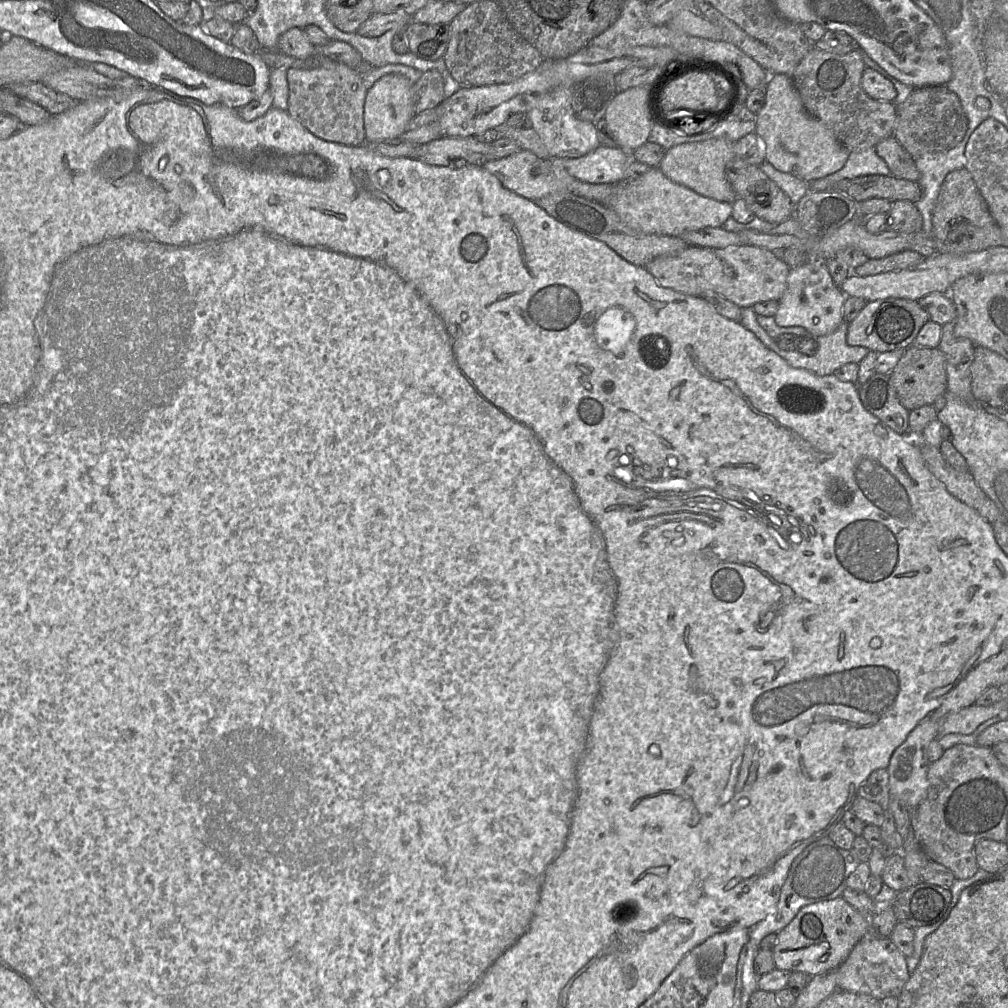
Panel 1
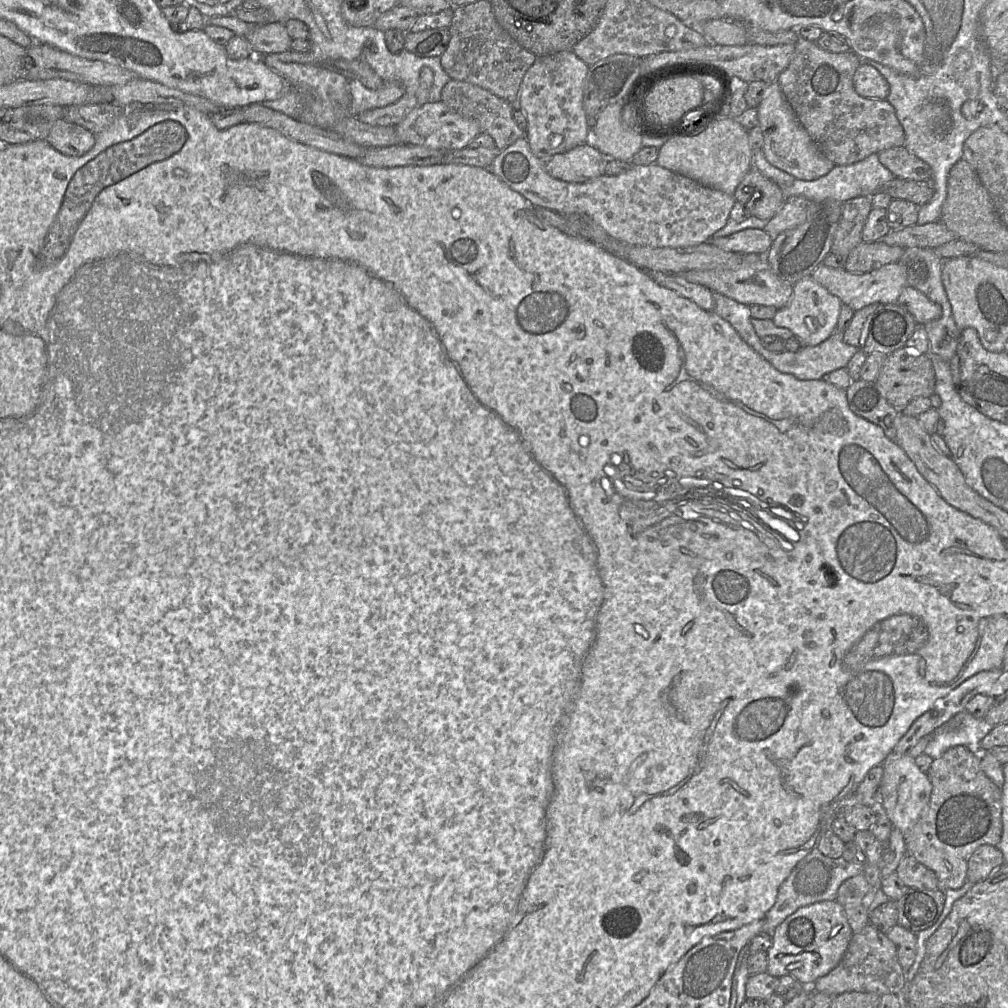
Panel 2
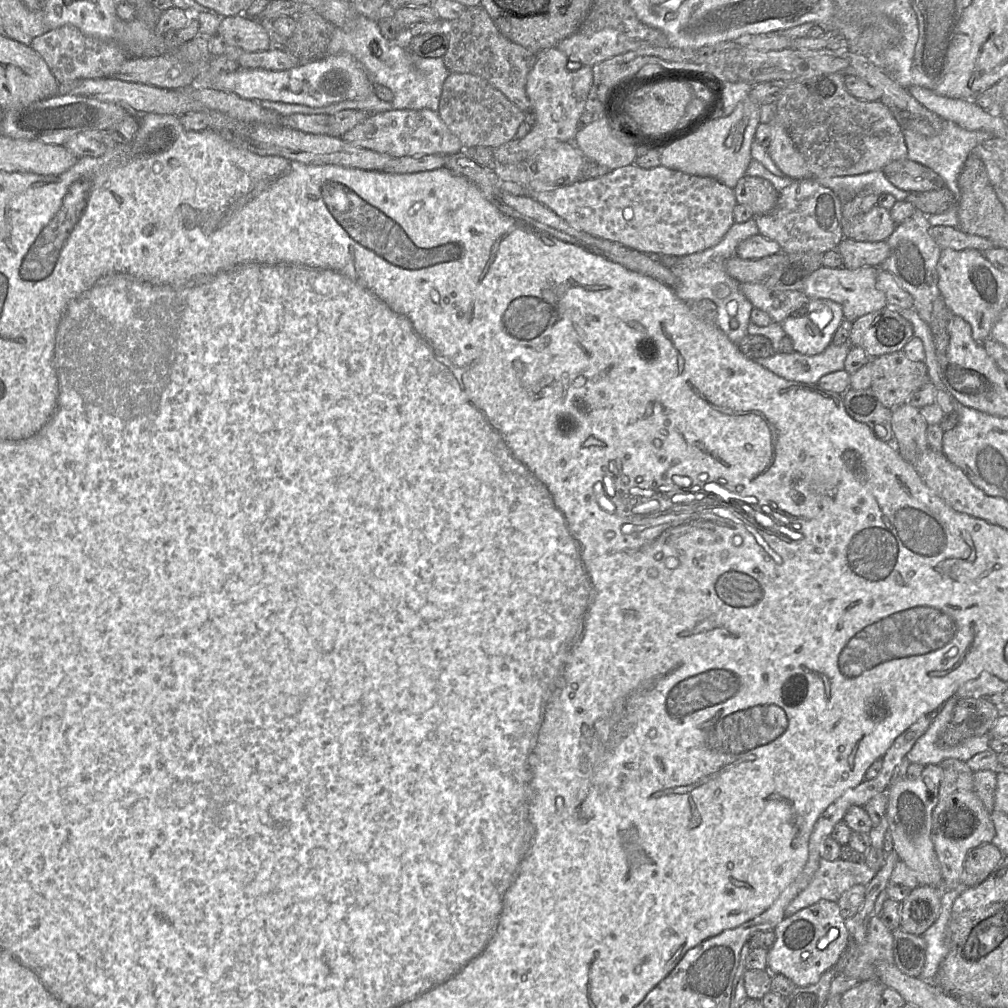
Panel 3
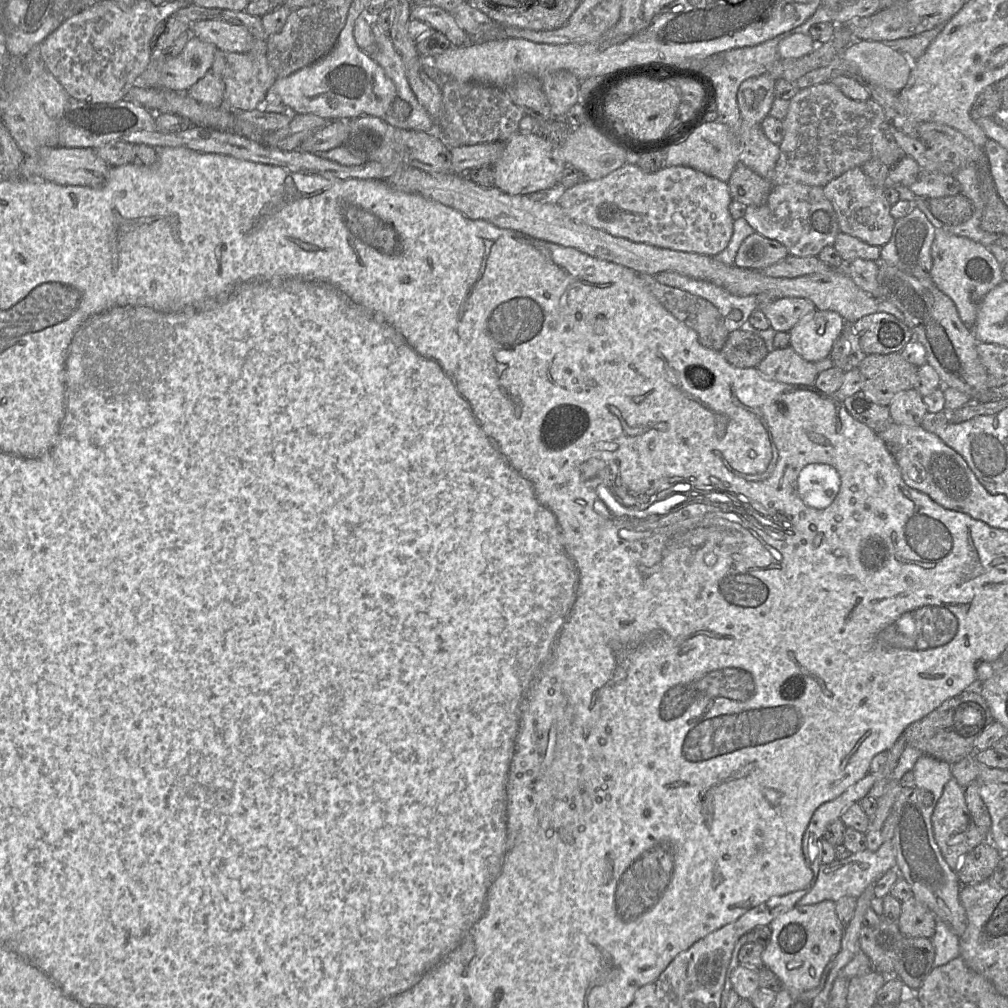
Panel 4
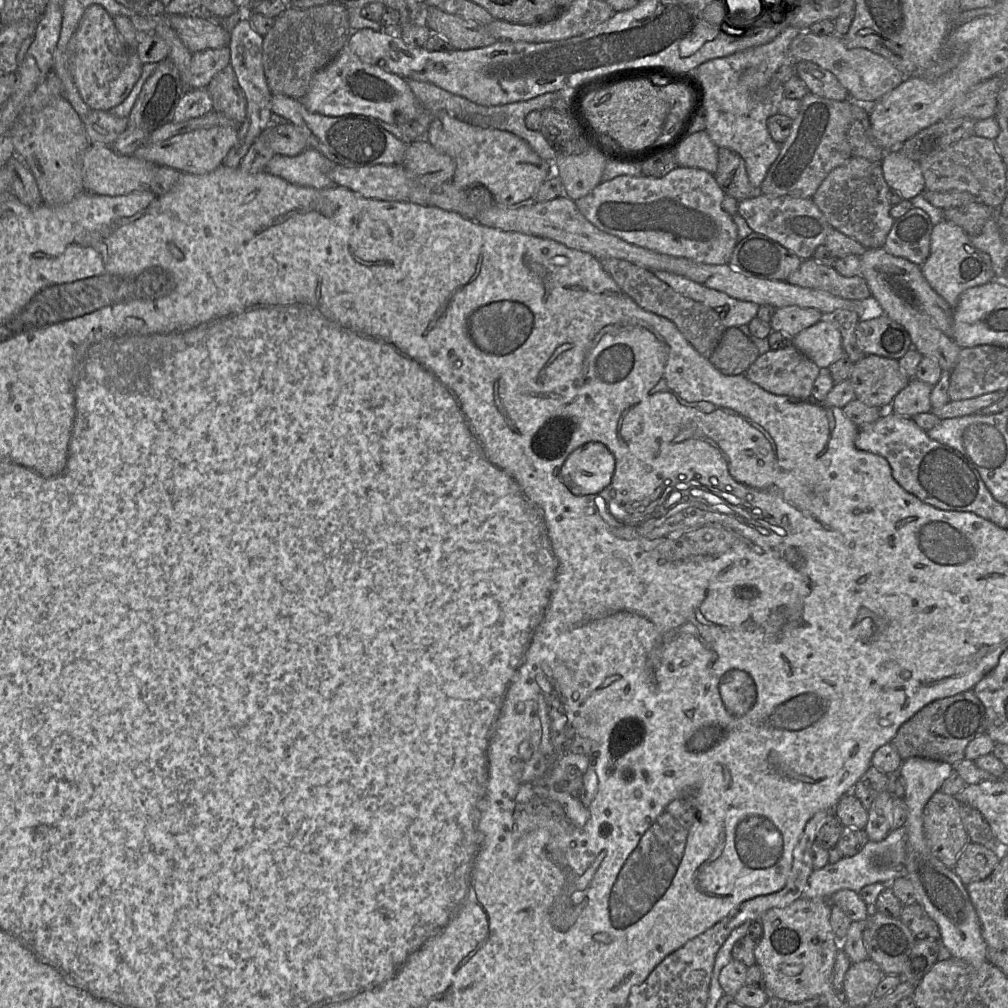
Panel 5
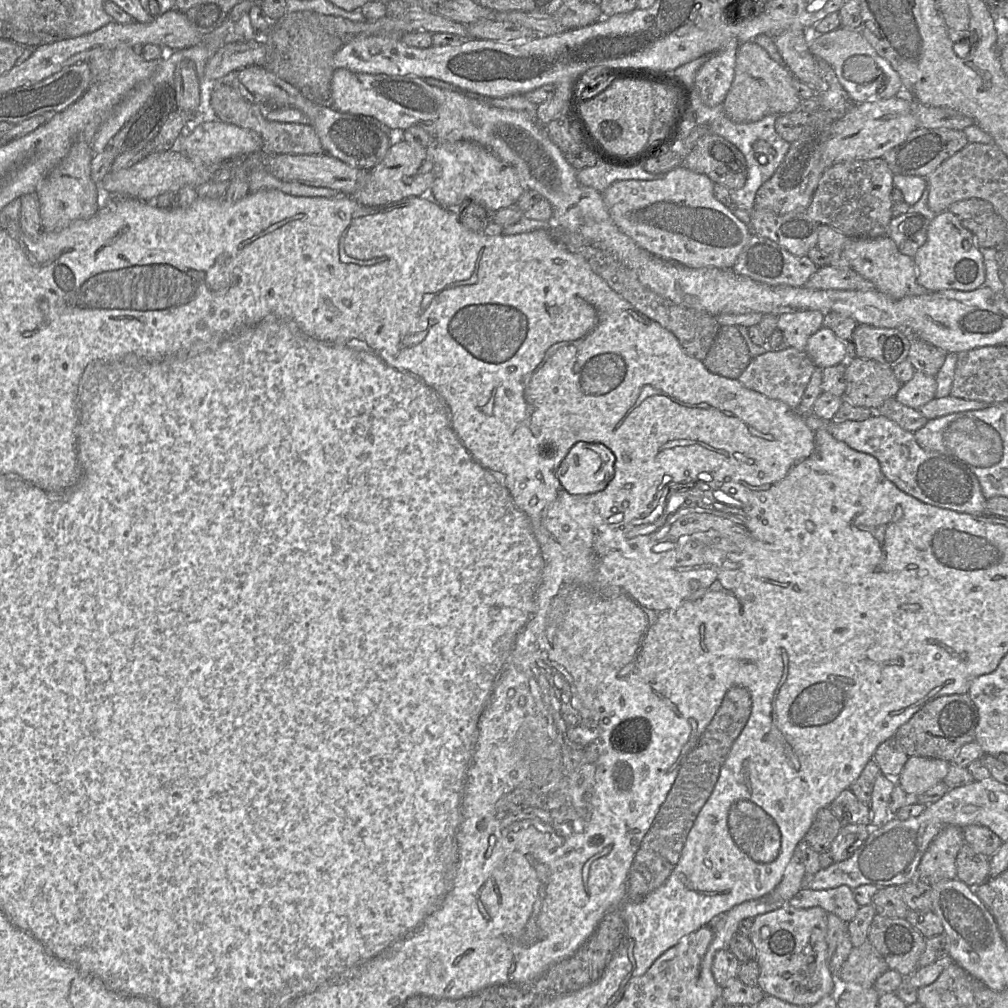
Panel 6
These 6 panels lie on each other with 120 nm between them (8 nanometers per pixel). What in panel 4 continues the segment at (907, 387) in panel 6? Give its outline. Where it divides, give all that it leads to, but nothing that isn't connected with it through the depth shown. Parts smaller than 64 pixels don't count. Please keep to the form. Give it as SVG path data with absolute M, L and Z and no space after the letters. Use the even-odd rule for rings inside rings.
M915 388L897 394L888 408L892 422L907 426L920 426L928 412L923 396Z

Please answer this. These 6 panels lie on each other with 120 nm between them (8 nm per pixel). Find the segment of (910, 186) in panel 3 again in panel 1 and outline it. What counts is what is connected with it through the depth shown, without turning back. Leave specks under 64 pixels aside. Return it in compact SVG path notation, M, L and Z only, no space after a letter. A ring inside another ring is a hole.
M894 135L880 141L875 149L878 156L886 162L893 176L918 182L920 173L916 162L899 144Z

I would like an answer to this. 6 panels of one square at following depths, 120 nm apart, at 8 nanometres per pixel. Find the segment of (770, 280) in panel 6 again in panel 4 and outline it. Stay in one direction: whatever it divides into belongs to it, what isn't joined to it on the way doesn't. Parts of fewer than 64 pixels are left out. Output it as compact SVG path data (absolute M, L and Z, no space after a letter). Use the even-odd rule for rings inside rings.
M754 232L740 245L734 259L734 265L750 270L763 270L789 255L780 242Z

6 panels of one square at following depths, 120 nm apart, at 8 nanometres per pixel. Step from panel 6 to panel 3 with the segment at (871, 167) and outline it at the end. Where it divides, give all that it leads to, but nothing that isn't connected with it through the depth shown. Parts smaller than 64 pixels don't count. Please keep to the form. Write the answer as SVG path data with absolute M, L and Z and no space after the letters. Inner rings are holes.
M875 205L868 212L849 222L843 220L844 238L855 241L885 241L892 234L897 224L894 223L888 209Z

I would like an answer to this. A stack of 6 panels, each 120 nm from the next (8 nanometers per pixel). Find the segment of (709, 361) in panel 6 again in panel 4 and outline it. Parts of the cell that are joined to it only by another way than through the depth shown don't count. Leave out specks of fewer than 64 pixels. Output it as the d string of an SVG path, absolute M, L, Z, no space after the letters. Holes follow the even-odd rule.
M741 329L729 333L720 352L736 368L757 367L769 353L763 339Z

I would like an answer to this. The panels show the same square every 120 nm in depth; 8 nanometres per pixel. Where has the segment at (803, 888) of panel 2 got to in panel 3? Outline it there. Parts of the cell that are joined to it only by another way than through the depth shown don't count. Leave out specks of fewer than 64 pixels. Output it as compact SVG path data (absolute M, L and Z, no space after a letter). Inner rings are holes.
M821 858L819 867L809 884L798 893L786 907L785 917L789 917L799 910L813 905L822 899L837 902L842 893L850 889L852 886L858 884L866 886L876 873L877 872L872 871L864 861L856 863L839 858L834 861L827 861Z

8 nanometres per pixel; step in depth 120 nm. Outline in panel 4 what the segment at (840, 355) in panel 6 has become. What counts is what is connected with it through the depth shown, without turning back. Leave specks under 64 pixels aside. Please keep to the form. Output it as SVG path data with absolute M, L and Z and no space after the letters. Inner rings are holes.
M816 310L788 332L790 347L806 361L818 362L829 357L844 326L845 320L837 312Z

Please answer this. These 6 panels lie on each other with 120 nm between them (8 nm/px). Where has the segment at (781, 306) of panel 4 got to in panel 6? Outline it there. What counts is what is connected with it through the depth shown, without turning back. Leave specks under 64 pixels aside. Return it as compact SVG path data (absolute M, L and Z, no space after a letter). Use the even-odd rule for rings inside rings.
M793 310L778 315L777 329L784 334L789 347L806 351L811 335L822 327L824 314L816 310Z

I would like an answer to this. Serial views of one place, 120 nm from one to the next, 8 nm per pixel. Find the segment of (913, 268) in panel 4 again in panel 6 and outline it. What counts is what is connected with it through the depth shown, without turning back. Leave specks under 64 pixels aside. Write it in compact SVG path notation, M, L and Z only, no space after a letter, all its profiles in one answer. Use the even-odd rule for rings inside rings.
M908 211L890 220L886 236L891 238L898 250L911 258L925 243L930 221L922 214Z

